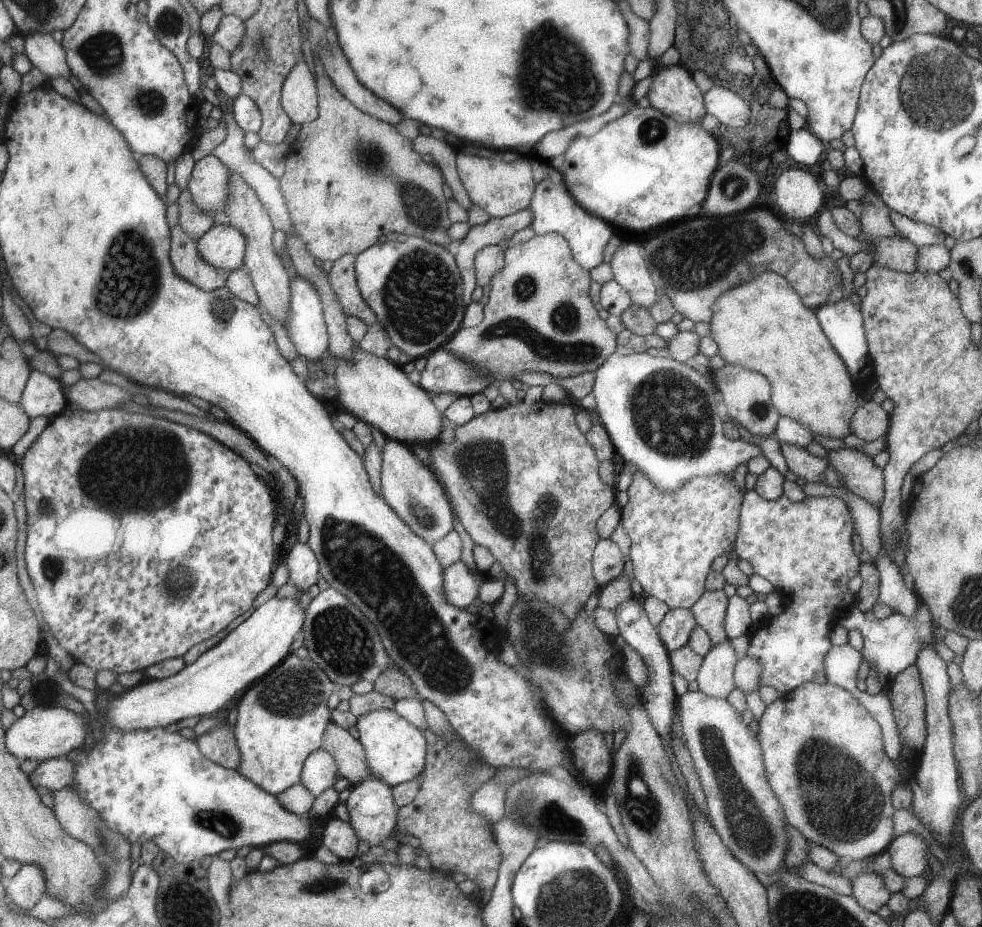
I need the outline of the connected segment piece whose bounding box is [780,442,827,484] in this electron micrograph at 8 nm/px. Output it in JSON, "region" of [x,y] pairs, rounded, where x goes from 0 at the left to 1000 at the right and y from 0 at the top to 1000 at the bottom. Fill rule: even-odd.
{"region":[[[795,479],[795,487],[802,501],[802,505],[821,518],[823,522],[838,521],[837,511],[842,504],[842,494],[833,494],[825,490],[820,482],[809,481],[809,479]]]}

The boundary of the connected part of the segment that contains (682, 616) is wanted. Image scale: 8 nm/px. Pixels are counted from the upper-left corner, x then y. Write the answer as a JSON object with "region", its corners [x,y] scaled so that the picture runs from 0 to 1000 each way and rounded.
{"region":[[[682,657],[672,671],[671,688],[679,704],[699,697],[704,689],[705,680],[711,675],[703,657]]]}

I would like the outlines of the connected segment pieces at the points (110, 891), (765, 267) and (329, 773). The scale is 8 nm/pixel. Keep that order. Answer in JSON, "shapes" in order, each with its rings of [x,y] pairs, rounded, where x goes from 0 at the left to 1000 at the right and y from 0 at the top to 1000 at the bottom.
{"shapes":[[[[68,848],[62,853],[52,854],[56,862],[55,874],[60,883],[64,887],[66,894],[73,899],[77,904],[89,908],[101,921],[102,928],[109,936],[111,950],[109,956],[105,957],[103,965],[109,973],[128,967],[134,956],[134,907],[124,899],[119,899],[113,894],[110,886],[104,880],[101,874],[88,867],[85,859],[73,848]]],[[[764,224],[739,235],[709,233],[703,239],[680,244],[660,259],[659,286],[669,311],[675,311],[682,320],[687,337],[708,350],[723,350],[727,343],[725,329],[735,316],[767,303],[778,292],[788,292],[801,300],[819,328],[832,333],[844,326],[853,289],[846,276],[827,283],[828,276],[817,260],[780,224]]],[[[330,807],[319,811],[309,825],[308,846],[320,857],[326,859],[330,852],[340,848],[342,840],[342,820],[330,811]]]]}

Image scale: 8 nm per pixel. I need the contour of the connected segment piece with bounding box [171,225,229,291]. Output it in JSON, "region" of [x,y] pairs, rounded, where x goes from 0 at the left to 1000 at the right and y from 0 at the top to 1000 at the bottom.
{"region":[[[182,243],[175,246],[174,283],[178,285],[179,296],[185,298],[185,300],[189,300],[191,304],[196,304],[199,309],[210,314],[229,310],[233,298],[230,292],[217,289],[208,282],[208,278],[202,274],[200,259],[189,252]]]}

